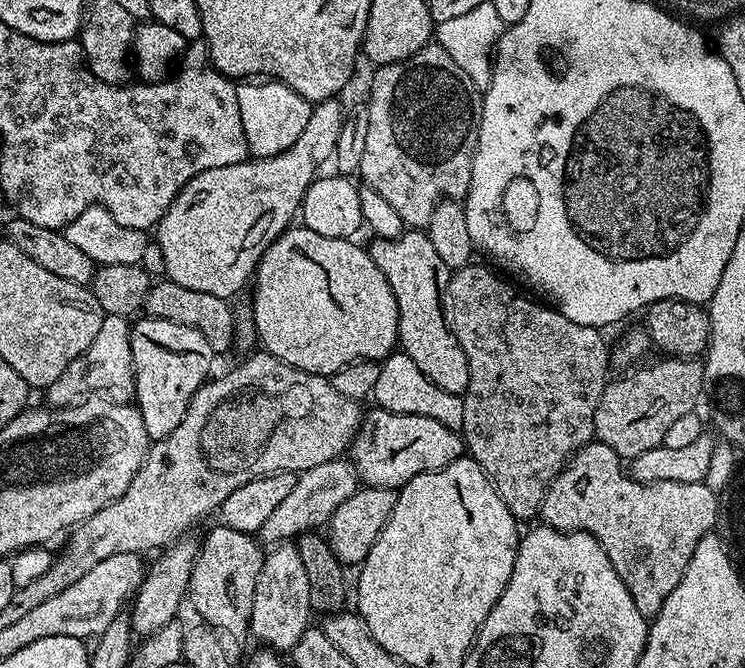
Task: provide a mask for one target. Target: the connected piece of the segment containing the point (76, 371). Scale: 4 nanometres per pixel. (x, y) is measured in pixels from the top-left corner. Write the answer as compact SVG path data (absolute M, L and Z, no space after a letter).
M105 316L94 342L85 350L82 362L66 366L62 370L62 378L46 389L47 403L57 408L67 408L69 404L77 403L93 394L107 394L117 401L124 402L136 391L134 366L130 338L132 324L126 316Z

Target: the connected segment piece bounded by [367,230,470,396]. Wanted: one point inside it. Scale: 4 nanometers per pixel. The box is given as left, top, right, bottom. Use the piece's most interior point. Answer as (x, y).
(419, 278)

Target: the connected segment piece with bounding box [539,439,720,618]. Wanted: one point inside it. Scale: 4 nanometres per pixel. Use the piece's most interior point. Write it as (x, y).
(649, 531)

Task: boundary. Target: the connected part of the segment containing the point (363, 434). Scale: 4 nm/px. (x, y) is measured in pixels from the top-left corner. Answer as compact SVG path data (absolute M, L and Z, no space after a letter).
M379 406L373 407L373 412L365 411L360 421L360 428L352 440L350 459L356 468L356 474L369 488L395 488L404 487L404 483L414 478L419 472L433 472L445 468L450 462L461 459L465 455L464 437L455 428L442 426L434 418L421 416L403 416L387 412Z

